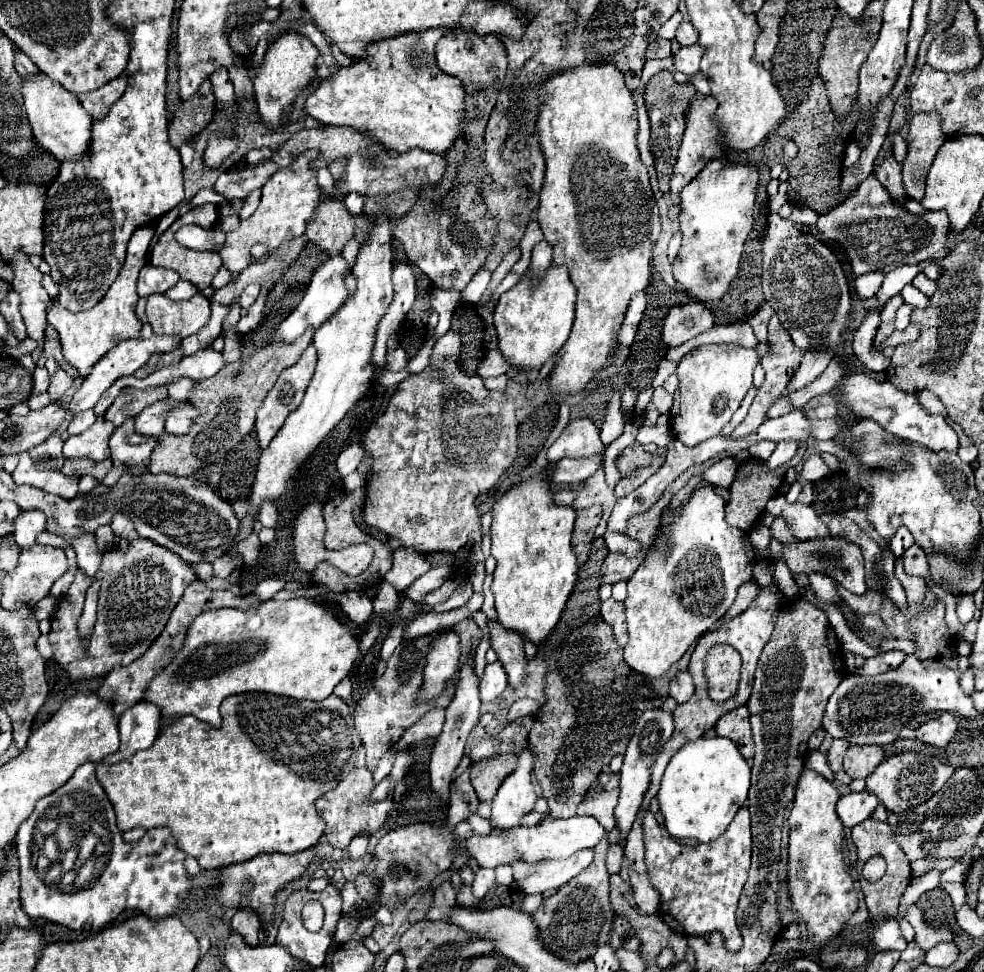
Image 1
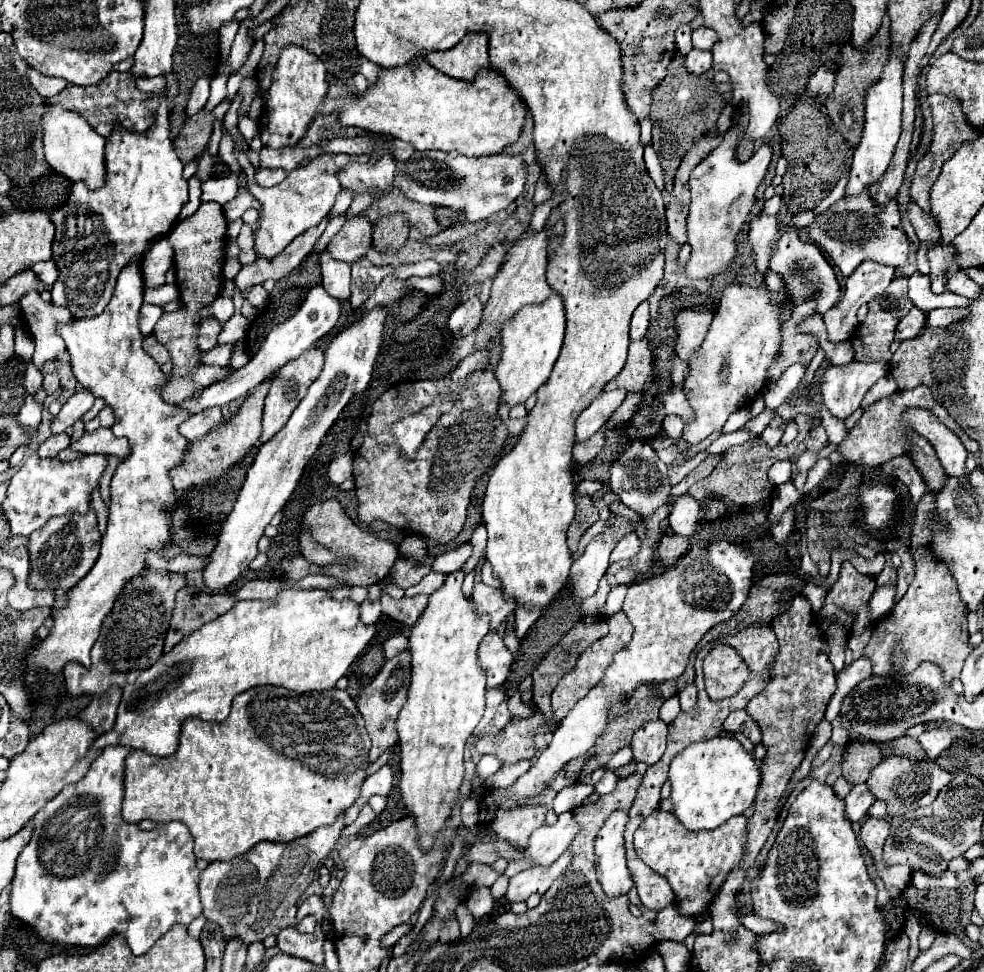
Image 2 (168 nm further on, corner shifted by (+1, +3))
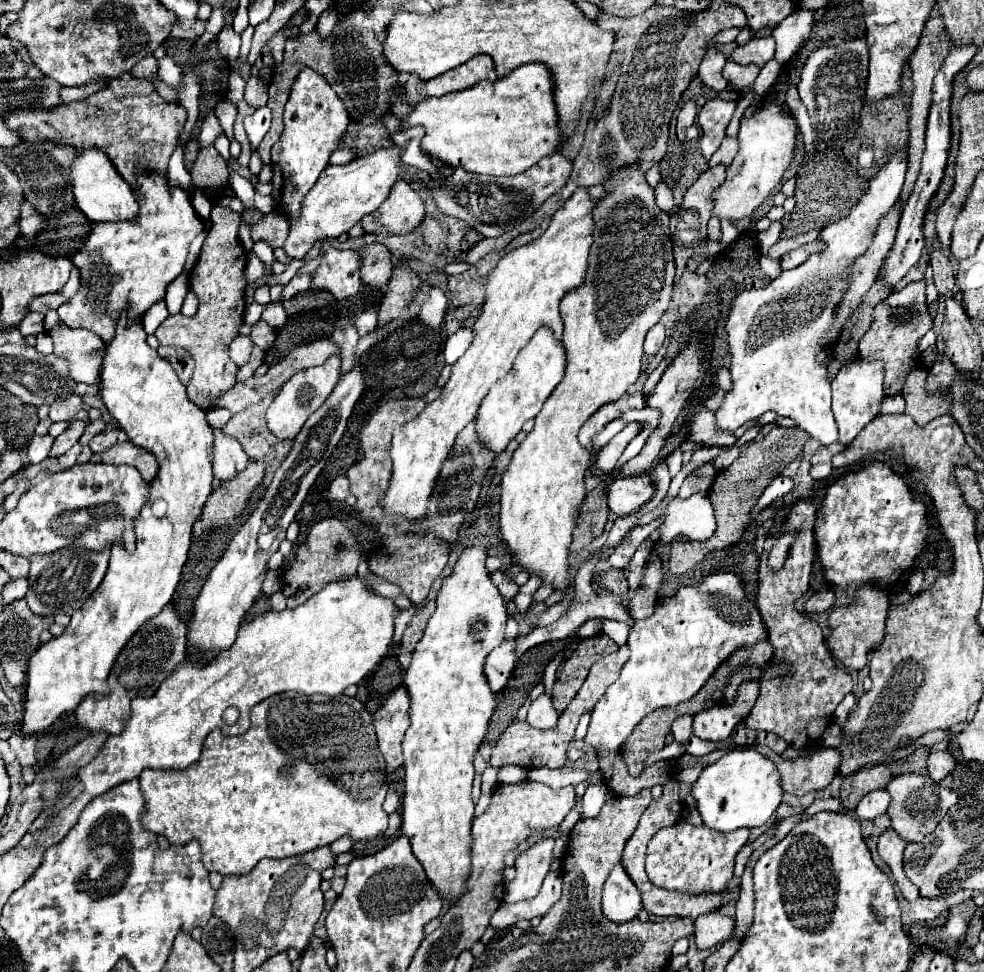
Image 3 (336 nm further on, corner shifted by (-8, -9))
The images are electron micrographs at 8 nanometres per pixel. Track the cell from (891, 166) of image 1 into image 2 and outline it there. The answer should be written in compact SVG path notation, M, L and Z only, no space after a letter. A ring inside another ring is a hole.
M914 202L908 204L908 218L916 230L916 236L920 238L920 242L932 242L932 246L940 244L940 232L938 232L938 222L926 214L924 210L920 210Z

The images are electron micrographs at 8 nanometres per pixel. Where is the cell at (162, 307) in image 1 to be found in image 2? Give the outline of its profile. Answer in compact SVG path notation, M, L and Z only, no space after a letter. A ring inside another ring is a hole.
M204 318L200 322L200 334L198 334L198 344L202 350L212 350L218 346L218 334L222 332L222 324L216 318Z

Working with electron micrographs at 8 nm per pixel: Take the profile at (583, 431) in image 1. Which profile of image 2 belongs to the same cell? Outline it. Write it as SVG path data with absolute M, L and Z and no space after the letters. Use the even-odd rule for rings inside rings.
M618 388L612 392L604 392L602 396L598 396L576 420L576 442L584 442L588 440L594 432L598 432L608 418L620 408L620 404L624 402L628 390Z

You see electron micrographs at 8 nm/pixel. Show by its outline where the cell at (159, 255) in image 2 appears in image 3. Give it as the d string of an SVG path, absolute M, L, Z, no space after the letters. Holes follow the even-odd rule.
M159 300L159 302L155 302L147 312L145 312L145 316L143 316L143 326L145 326L145 332L147 334L153 334L155 332L155 328L167 318L169 314L167 314L167 306L165 306L165 300Z

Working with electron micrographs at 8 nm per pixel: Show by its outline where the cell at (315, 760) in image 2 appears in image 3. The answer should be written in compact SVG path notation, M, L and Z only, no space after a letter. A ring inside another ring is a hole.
M283 692L277 696L271 696L251 710L251 726L245 734L227 738L217 730L211 730L203 742L201 758L191 764L185 770L143 770L139 776L141 782L141 794L145 798L145 812L141 814L143 818L143 828L151 830L153 834L165 836L171 844L185 844L189 840L199 840L201 852L203 852L203 864L209 872L219 872L223 876L227 874L247 874L261 858L287 858L287 856L297 856L305 854L309 850L315 850L317 846L331 844L341 836L351 836L353 840L371 840L377 838L385 832L387 828L387 814L383 812L383 800L387 794L387 782L385 782L385 760L383 754L377 748L377 738L375 738L375 728L373 728L373 716L365 710L365 706L357 698L349 696L305 696L297 692Z

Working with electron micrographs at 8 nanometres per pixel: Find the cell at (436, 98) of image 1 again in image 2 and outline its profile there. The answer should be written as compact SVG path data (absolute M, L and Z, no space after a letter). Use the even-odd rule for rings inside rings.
M422 62L416 70L410 64L382 70L378 84L370 86L364 96L356 96L354 102L344 100L338 118L344 126L390 134L410 142L416 150L456 150L480 158L500 154L518 140L526 120L526 104L498 70L482 68L474 82L466 82L434 72L428 62Z

